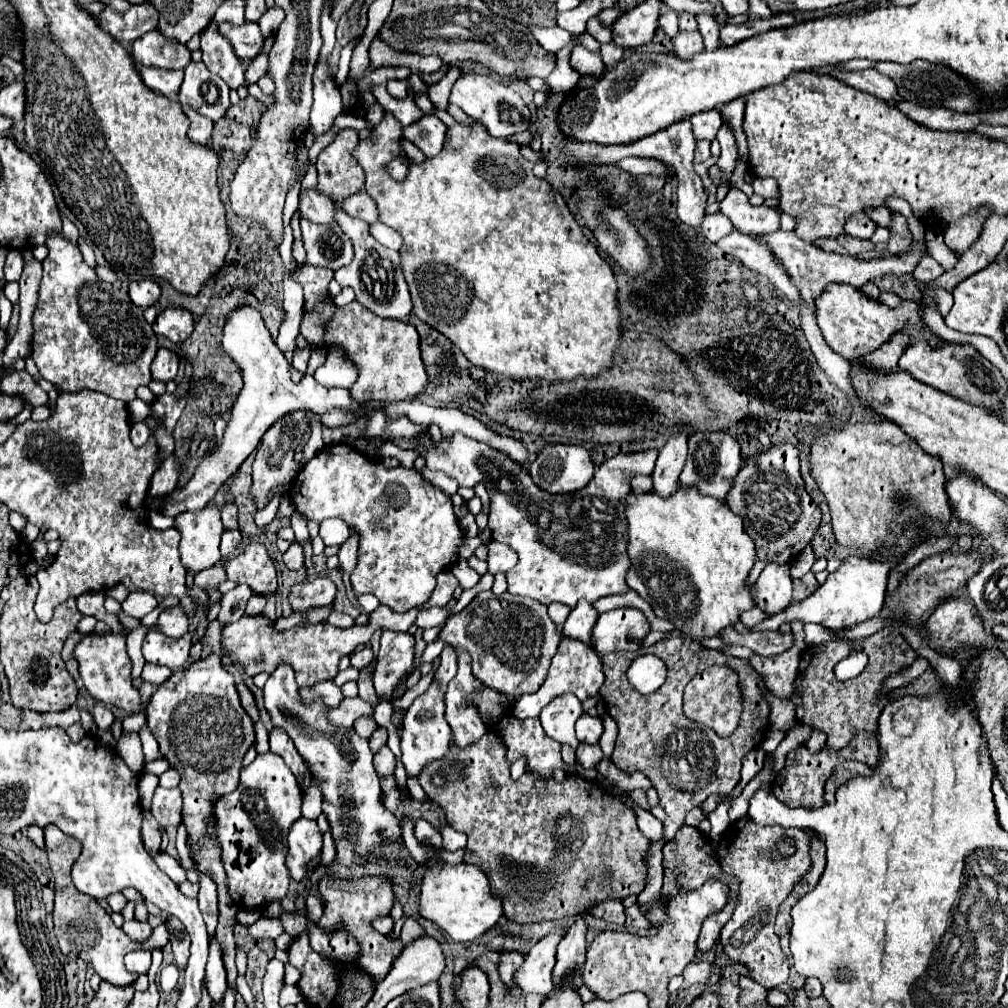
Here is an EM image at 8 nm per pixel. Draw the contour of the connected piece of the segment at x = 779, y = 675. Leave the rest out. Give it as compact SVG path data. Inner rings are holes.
M794 620L790 626L795 635L795 642L787 652L767 656L767 658L763 658L763 656L749 658L753 668L759 674L763 674L765 686L773 692L773 696L777 696L781 700L791 700L791 696L795 692L795 678L797 678L801 654L807 648L805 634L803 634L804 623L800 620Z

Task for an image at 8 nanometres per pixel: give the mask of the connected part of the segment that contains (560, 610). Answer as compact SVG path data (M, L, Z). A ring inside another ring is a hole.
M549 604L549 616L551 616L551 620L557 624L557 626L561 626L563 624L563 618L567 618L567 612L571 612L571 608L569 606L565 606L565 604Z

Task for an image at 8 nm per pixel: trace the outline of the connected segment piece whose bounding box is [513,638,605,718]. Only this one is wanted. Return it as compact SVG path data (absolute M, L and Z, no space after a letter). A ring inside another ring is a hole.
M561 638L559 650L551 660L547 680L543 682L543 686L535 694L521 696L515 702L513 714L517 718L535 718L535 716L541 714L543 706L547 706L553 698L557 698L561 694L567 694L567 692L575 694L579 700L585 702L587 698L593 698L593 696L599 694L599 688L603 686L603 682L605 682L605 674L603 674L599 652L591 644L585 644L585 642L579 642L579 640L573 640L573 638Z

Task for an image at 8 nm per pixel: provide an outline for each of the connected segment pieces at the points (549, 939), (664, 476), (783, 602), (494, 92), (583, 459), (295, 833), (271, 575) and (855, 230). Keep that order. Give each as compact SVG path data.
M557 926L529 950L525 964L515 974L515 982L519 984L523 994L533 992L545 996L555 988L551 982L551 970L555 968L557 944L565 934L567 926Z
M677 434L673 436L661 450L655 464L655 470L651 474L653 478L653 490L659 496L671 496L675 490L679 490L679 474L685 466L687 458L687 436Z
M769 562L753 586L753 598L759 608L767 610L767 614L785 610L793 602L789 564Z
M463 74L451 90L451 98L449 104L459 106L465 114L469 114L471 118L475 118L477 122L481 122L491 136L499 136L505 138L509 134L517 134L517 132L525 132L531 126L531 114L527 104L523 102L523 98L511 90L509 86L503 86L499 82L495 82L489 76L481 76L481 74Z
M549 444L529 466L533 482L549 494L577 492L593 478L593 460L583 446Z
M301 816L289 830L289 854L287 868L295 882L301 882L305 876L305 864L321 852L323 832L317 826L317 820Z
M249 544L245 552L225 564L227 578L247 584L255 594L271 594L277 590L277 574L273 560L263 544Z
M855 214L847 220L845 224L845 232L849 236L855 236L855 238L863 238L863 240L869 240L873 236L873 232L877 230L877 224L867 216L867 214Z

